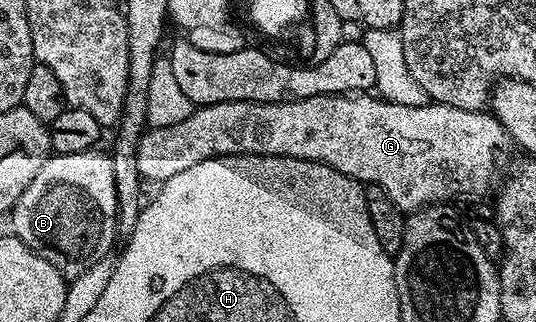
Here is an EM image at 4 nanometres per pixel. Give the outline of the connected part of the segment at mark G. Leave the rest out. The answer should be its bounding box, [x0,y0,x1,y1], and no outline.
[135,95,509,211]

